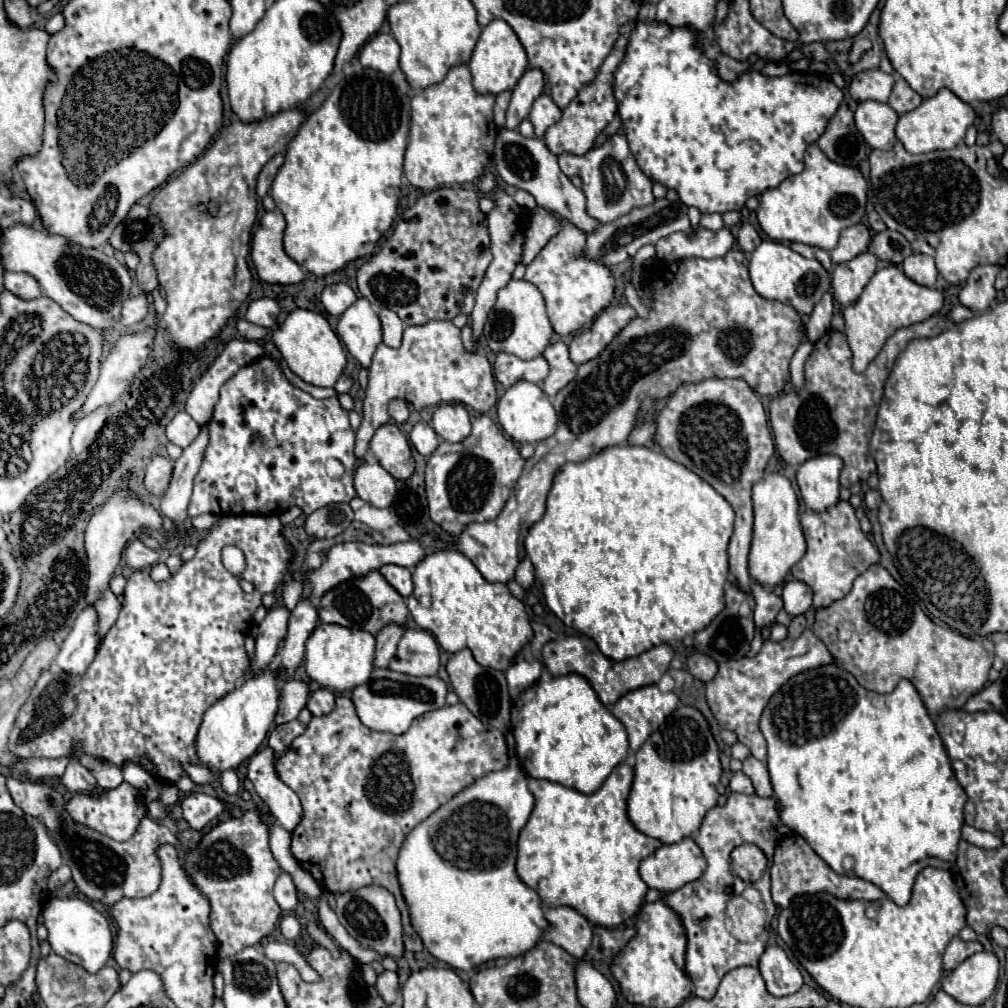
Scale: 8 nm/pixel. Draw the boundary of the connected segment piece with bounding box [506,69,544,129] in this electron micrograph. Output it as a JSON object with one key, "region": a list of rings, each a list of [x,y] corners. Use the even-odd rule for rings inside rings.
{"region":[[[528,69],[512,91],[512,99],[506,111],[506,129],[518,129],[518,125],[528,117],[532,103],[542,95],[544,77],[538,69]]]}

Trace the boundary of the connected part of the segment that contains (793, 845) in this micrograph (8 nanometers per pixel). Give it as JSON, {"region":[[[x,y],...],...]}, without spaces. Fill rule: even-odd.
{"region":[[[788,835],[778,843],[770,873],[772,873],[772,899],[778,909],[786,909],[790,901],[798,895],[814,895],[814,893],[830,893],[838,899],[866,899],[866,901],[878,901],[886,897],[882,889],[864,879],[834,873],[800,835]]]}

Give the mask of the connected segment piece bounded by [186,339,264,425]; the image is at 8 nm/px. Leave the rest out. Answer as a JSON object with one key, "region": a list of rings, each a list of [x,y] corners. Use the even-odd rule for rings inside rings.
{"region":[[[232,339],[226,349],[214,359],[210,369],[200,377],[200,381],[194,385],[188,401],[186,401],[186,413],[202,425],[202,421],[210,421],[214,405],[218,401],[220,387],[244,365],[260,359],[264,355],[264,347],[258,341],[250,339]]]}

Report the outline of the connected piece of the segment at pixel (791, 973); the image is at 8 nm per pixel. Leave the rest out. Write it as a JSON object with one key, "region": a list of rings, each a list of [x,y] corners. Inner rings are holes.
{"region":[[[766,947],[764,955],[760,957],[758,969],[766,981],[768,991],[776,997],[792,995],[804,983],[802,973],[798,971],[798,967],[788,959],[784,949],[780,949],[780,947]]]}

